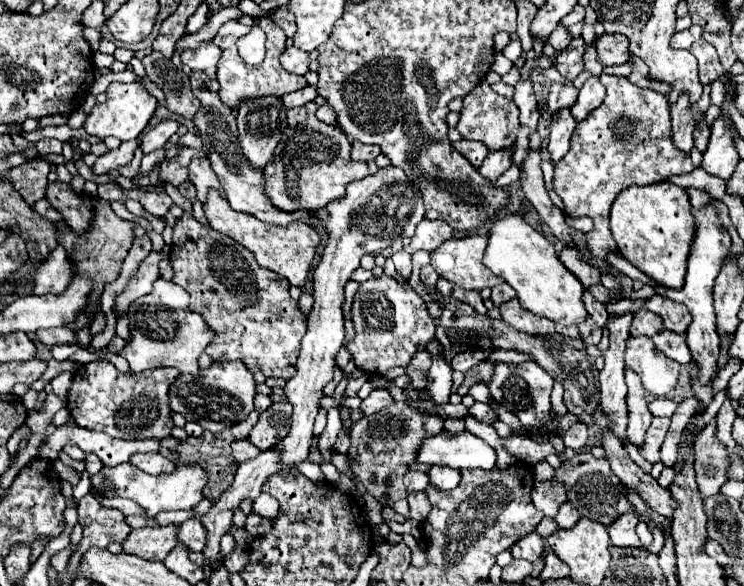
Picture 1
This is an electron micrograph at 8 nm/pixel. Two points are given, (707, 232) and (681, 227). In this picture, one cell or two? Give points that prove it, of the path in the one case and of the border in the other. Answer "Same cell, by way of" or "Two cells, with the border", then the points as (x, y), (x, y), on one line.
Two cells, with the border (685, 284), (685, 276), (687, 273), (687, 258), (689, 258), (690, 256), (691, 242), (694, 242), (696, 230), (695, 217), (693, 211)

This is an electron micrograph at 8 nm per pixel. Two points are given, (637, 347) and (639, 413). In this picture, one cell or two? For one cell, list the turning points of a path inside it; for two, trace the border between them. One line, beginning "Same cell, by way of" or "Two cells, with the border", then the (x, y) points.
Two cells, with the border (625, 368), (633, 369), (639, 375), (643, 388), (647, 391), (649, 397)

